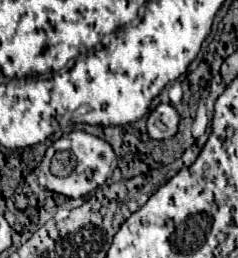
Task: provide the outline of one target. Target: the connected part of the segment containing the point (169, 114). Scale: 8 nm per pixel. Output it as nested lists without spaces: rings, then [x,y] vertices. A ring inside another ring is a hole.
[[[158,104],[148,116],[148,134],[156,140],[172,138],[178,132],[178,120],[178,112],[172,108],[172,104]]]

